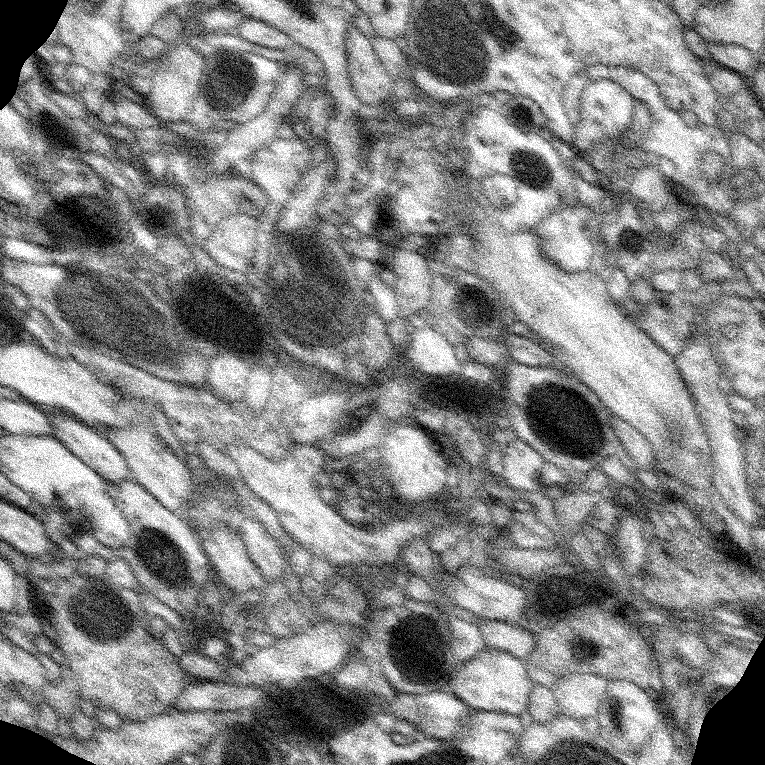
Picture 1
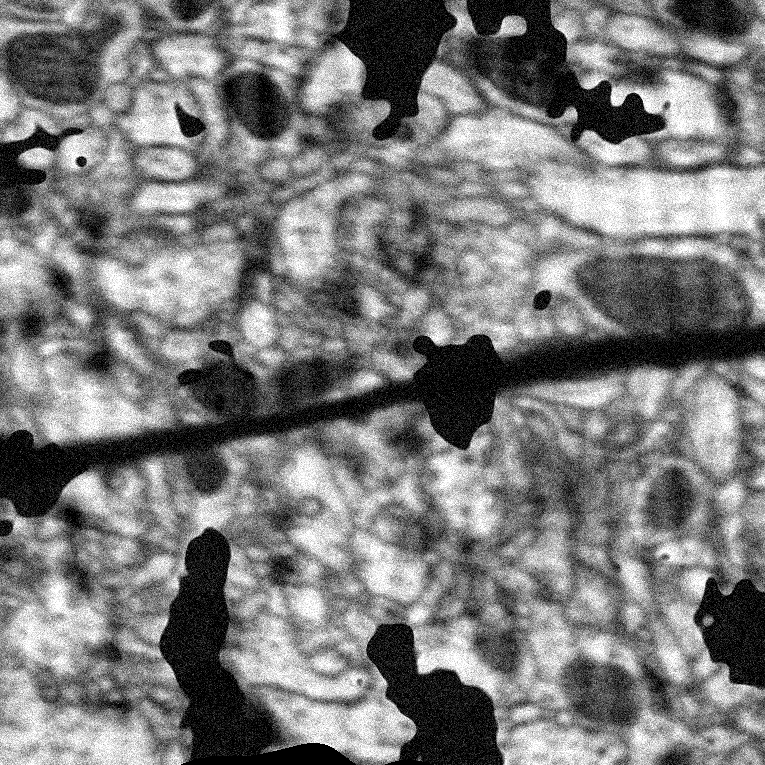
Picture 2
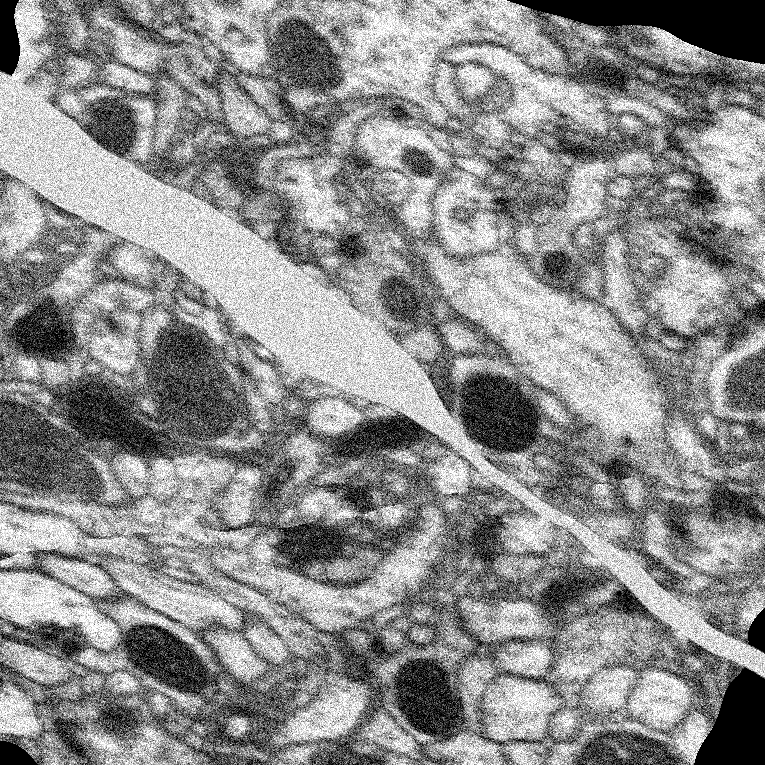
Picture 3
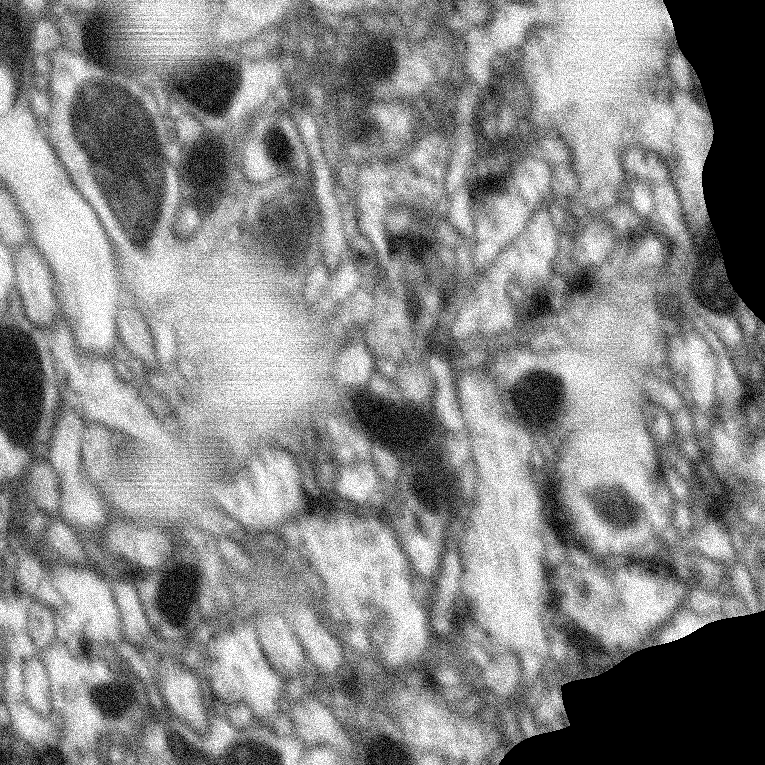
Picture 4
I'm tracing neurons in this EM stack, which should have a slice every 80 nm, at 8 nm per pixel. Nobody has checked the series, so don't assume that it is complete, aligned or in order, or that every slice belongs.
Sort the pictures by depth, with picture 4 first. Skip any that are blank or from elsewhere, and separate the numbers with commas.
4, 2, 3, 1

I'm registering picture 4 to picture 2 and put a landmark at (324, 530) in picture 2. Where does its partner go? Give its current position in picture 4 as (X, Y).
(526, 266)

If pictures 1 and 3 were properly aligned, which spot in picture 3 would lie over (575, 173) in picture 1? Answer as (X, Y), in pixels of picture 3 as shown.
(460, 154)

